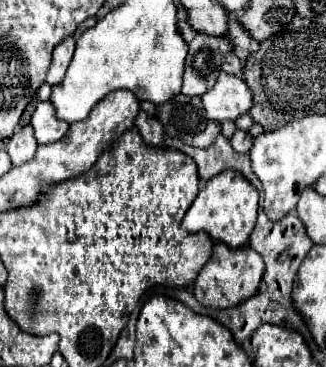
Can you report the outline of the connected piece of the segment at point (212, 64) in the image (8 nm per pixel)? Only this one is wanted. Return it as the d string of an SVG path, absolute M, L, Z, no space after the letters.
M186 21L178 23L178 31L190 47L186 57L182 93L200 97L202 93L206 93L206 89L214 87L214 81L220 73L220 63L224 55L232 53L234 47L228 37L198 33Z

